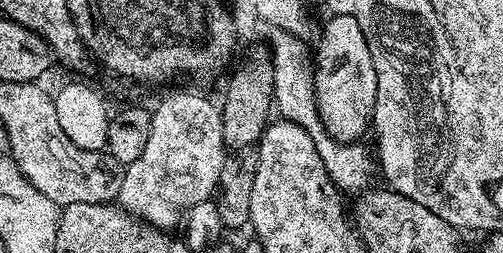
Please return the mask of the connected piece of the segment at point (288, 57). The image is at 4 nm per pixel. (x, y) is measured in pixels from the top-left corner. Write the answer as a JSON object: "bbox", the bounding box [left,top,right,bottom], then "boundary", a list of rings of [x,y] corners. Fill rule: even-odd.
{"bbox":[270,29,374,196],"boundary":[[[273,29],[270,53],[274,68],[274,106],[279,117],[285,122],[298,124],[314,140],[314,148],[318,148],[318,156],[322,166],[330,176],[330,180],[341,192],[349,190],[355,196],[371,187],[372,170],[374,174],[374,154],[359,141],[340,142],[328,134],[324,121],[320,119],[320,109],[316,103],[316,72],[314,58],[307,43],[298,40],[284,30]]]}

